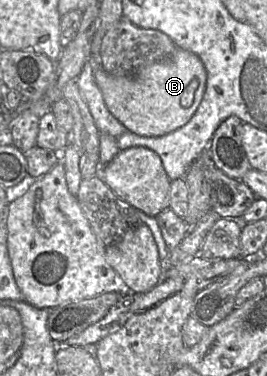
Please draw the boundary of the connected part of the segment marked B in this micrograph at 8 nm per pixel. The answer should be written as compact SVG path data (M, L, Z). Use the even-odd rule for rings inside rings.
M177 48L167 59L143 68L134 76L109 74L98 62L94 75L104 102L113 116L128 131L146 137L163 136L188 123L202 101L207 82L207 72L201 59L181 48Z

